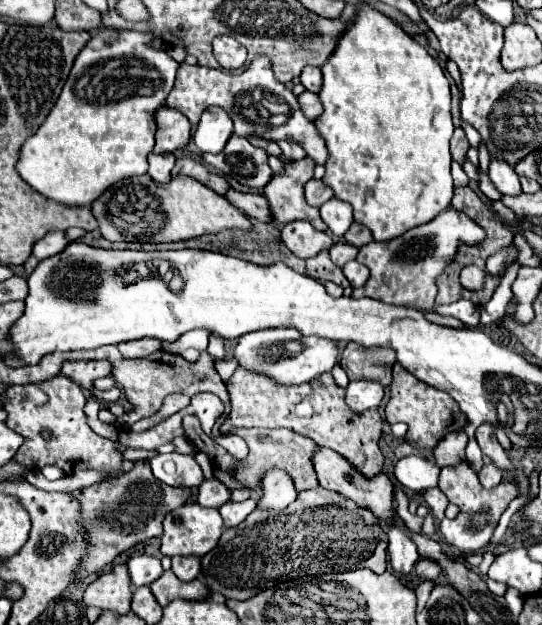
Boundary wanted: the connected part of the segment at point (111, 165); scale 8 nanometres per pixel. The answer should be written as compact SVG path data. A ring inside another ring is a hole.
M104 26L90 38L78 54L54 108L36 134L26 138L20 148L16 172L30 188L64 206L92 206L92 202L118 180L146 174L146 156L154 148L154 110L164 104L180 68L162 48L150 48L146 44L152 38L152 34L110 30Z

